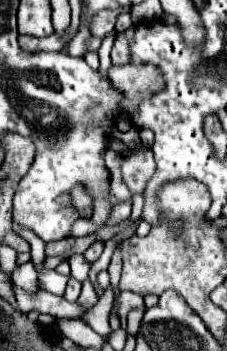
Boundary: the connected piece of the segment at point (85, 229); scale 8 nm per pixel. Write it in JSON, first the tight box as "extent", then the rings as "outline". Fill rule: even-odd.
{"extent":[72,219,100,237],"outline":[[[80,219],[74,223],[72,227],[72,237],[86,237],[86,235],[94,235],[100,227],[96,227],[90,219]]]}

